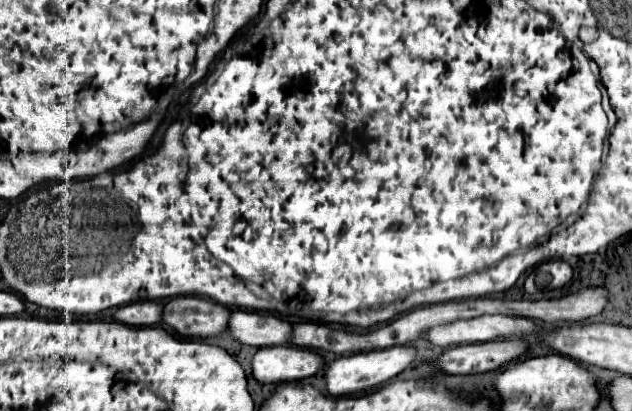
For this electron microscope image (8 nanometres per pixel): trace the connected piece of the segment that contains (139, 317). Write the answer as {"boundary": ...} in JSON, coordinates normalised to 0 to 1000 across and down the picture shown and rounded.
{"boundary":[[[217,732],[217,737],[204,737],[191,752],[185,752],[182,776],[191,786],[201,786],[201,791],[214,791],[214,796],[248,791],[248,786],[255,786],[255,752],[258,752],[258,737]]]}

